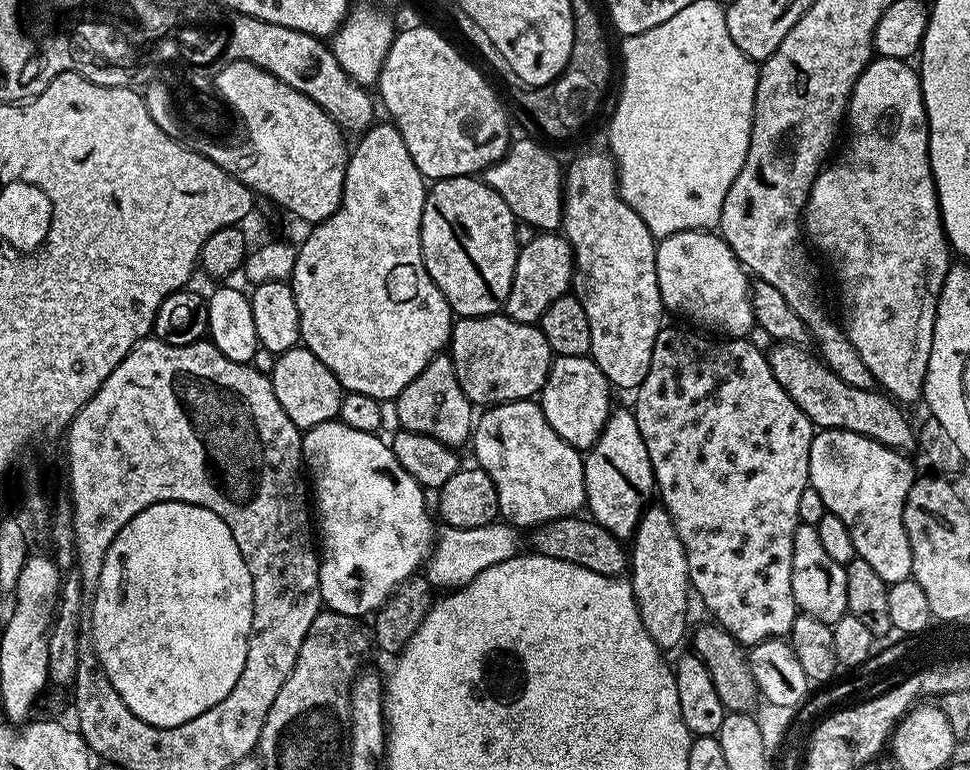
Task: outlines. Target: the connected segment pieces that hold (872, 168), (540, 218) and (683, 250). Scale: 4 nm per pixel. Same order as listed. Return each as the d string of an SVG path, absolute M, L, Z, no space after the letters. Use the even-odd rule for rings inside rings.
M877 55L868 65L866 70L854 82L854 90L848 99L848 110L846 113L846 136L848 132L848 149L837 158L833 159L827 166L821 168L816 180L808 191L808 203L804 205L802 224L809 238L815 246L826 255L830 266L839 281L839 296L842 304L842 327L847 334L848 340L857 350L862 362L870 370L873 381L892 400L901 405L912 404L919 401L924 394L924 379L930 362L930 350L934 338L934 322L936 321L936 307L940 291L944 285L944 279L950 267L950 245L948 236L944 232L944 223L940 217L940 203L936 193L934 174L928 157L928 119L926 118L926 106L920 89L920 73L915 67L912 68L907 59L898 57L884 57Z
M522 138L515 139L509 145L507 154L484 170L482 179L506 202L519 223L528 224L540 232L557 231L563 223L563 173L562 164L560 168L559 162L544 147Z
M715 231L679 232L663 237L656 245L656 273L658 290L665 309L669 313L677 312L682 319L692 323L688 323L689 325L724 338L744 338L749 335L748 331L753 331L756 315L752 309L749 273L734 254L732 247Z

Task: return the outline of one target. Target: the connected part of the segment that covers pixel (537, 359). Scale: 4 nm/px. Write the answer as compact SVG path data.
M466 316L452 326L450 355L458 382L473 406L530 400L544 387L554 359L546 334L536 324L523 324L510 317Z

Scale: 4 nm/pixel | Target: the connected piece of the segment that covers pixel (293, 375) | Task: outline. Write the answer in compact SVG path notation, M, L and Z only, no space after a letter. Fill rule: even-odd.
M303 346L281 352L273 360L276 361L272 364L270 379L274 395L278 397L282 410L286 410L286 418L290 418L296 428L307 430L339 417L345 391L326 362L322 362L310 349Z

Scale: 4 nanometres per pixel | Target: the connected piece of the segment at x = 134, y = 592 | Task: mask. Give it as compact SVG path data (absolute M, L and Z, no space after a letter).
M158 502L154 506L146 506L146 510L130 518L130 522L122 526L118 538L114 538L102 566L102 578L98 580L96 595L97 600L90 604L90 632L92 628L92 636L96 639L96 656L104 667L101 668L103 675L110 678L122 702L126 702L126 706L130 706L132 713L142 718L142 722L150 722L150 726L159 728L182 726L190 722L190 718L198 718L198 714L210 710L210 706L218 706L218 702L222 702L222 698L226 698L226 694L234 690L246 666L248 644L254 635L254 586L242 550L238 550L238 542L234 542L230 526L226 526L226 522L218 518L218 514L186 502Z

